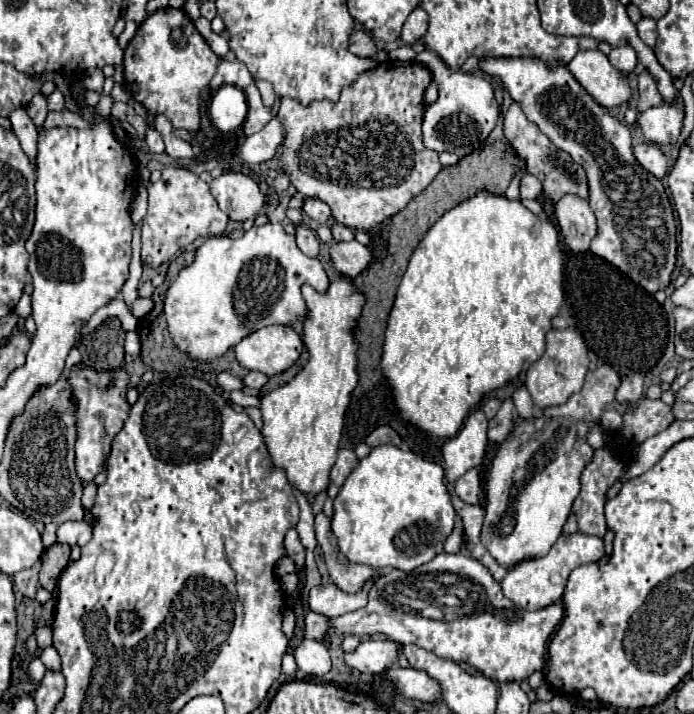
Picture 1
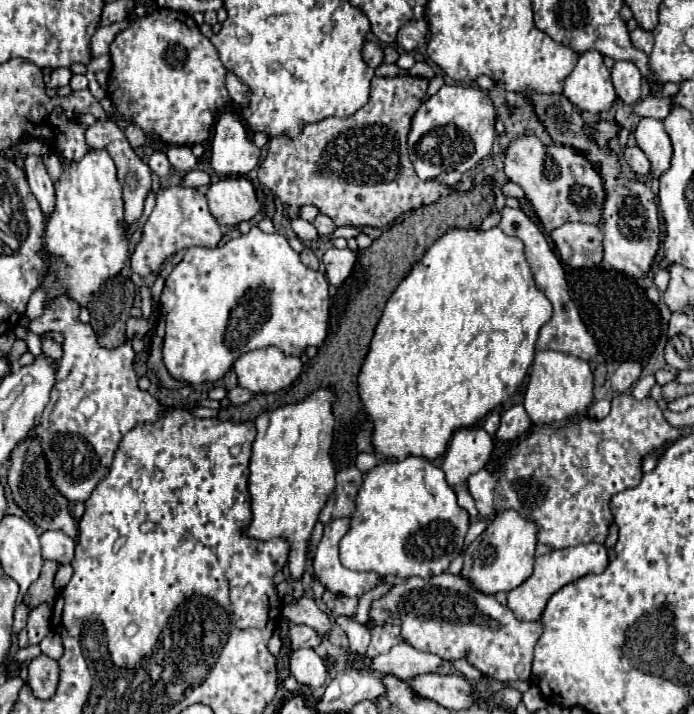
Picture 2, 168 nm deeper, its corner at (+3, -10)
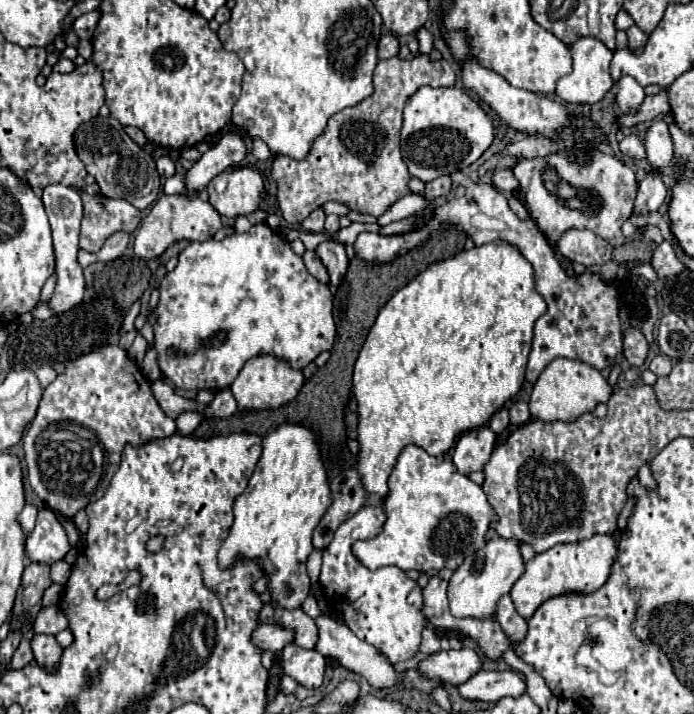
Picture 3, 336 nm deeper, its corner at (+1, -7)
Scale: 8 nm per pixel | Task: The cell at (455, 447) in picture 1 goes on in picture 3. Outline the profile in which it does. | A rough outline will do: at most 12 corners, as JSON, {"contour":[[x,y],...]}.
{"contour":[[490,427],[460,435],[454,465],[464,475],[480,471],[494,451]]}

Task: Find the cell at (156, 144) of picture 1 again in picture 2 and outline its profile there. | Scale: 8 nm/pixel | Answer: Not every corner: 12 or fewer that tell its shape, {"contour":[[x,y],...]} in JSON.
{"contour":[[154,152],[148,166],[158,176],[168,176],[170,162],[164,152]]}

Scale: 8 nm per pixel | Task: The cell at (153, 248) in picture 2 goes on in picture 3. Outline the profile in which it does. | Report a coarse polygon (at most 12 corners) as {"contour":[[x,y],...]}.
{"contour":[[160,195],[134,241],[140,259],[172,243],[212,239],[222,219],[208,201]]}

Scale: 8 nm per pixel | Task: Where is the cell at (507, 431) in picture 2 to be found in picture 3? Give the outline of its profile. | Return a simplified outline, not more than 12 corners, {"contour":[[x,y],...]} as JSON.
{"contour":[[528,403],[510,407],[510,423],[518,427],[530,419]]}

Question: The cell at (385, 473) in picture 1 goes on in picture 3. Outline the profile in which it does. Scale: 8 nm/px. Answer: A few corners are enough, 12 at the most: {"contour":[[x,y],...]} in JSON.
{"contour":[[400,451],[368,569],[456,569],[498,521],[482,485]]}

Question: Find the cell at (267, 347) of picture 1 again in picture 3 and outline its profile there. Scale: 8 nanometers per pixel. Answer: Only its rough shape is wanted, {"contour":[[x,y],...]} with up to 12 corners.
{"contour":[[270,355],[250,359],[232,383],[240,411],[290,403],[302,371]]}

